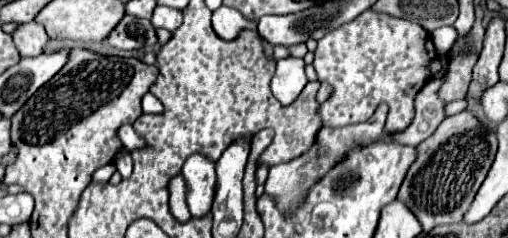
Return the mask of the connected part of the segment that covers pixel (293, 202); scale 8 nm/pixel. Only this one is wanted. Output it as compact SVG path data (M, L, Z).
M382 103L376 112L366 120L366 122L360 122L360 124L350 124L350 126L342 126L342 128L328 128L328 126L322 126L322 130L318 132L312 148L308 152L304 152L302 156L290 160L290 162L282 162L282 164L276 164L270 168L270 174L268 174L268 180L266 180L266 192L274 192L280 200L280 204L290 210L290 208L296 208L298 202L302 200L304 192L308 192L308 188L320 178L324 176L332 164L340 162L346 148L352 144L354 140L354 146L366 146L366 142L374 142L374 140L390 140L386 138L384 132L384 126L387 119L389 108L387 104Z

